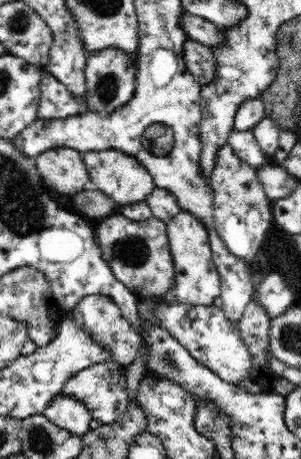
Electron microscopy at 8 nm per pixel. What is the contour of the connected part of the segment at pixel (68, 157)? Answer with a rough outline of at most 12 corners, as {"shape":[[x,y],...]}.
{"shape":[[57,147],[35,158],[49,189],[72,196],[90,188],[78,150]]}

